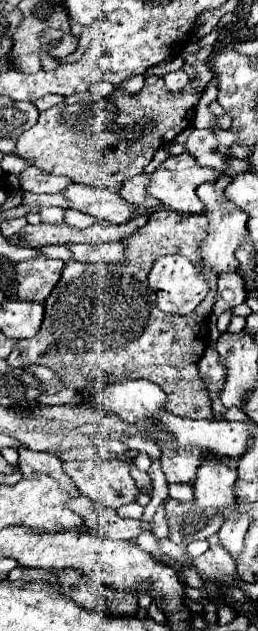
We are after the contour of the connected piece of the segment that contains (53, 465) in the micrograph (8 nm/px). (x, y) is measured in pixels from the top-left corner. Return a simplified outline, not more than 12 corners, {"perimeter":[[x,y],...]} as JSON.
{"perimeter":[[17,448],[23,476],[45,472],[63,490],[79,494],[51,452]]}

